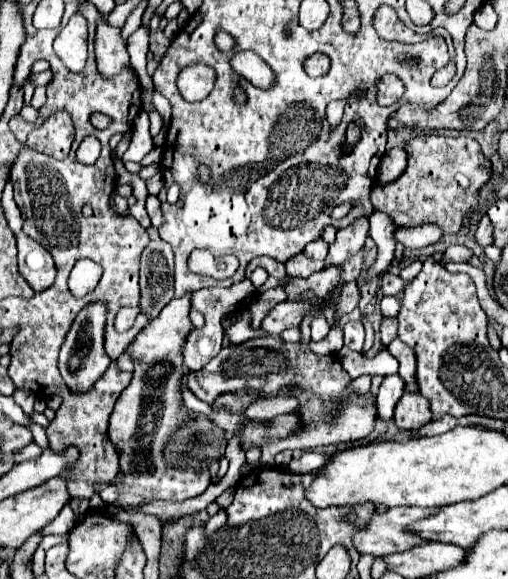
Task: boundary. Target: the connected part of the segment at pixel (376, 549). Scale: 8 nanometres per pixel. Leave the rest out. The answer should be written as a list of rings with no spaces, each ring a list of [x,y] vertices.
[[[392,507],[386,515],[374,513],[368,529],[354,535],[356,549],[380,557],[424,545],[428,541],[420,539],[414,531],[408,531],[408,525],[416,519],[426,519],[426,515],[436,515],[438,509],[442,507],[432,507],[432,511],[424,511],[422,507]]]

